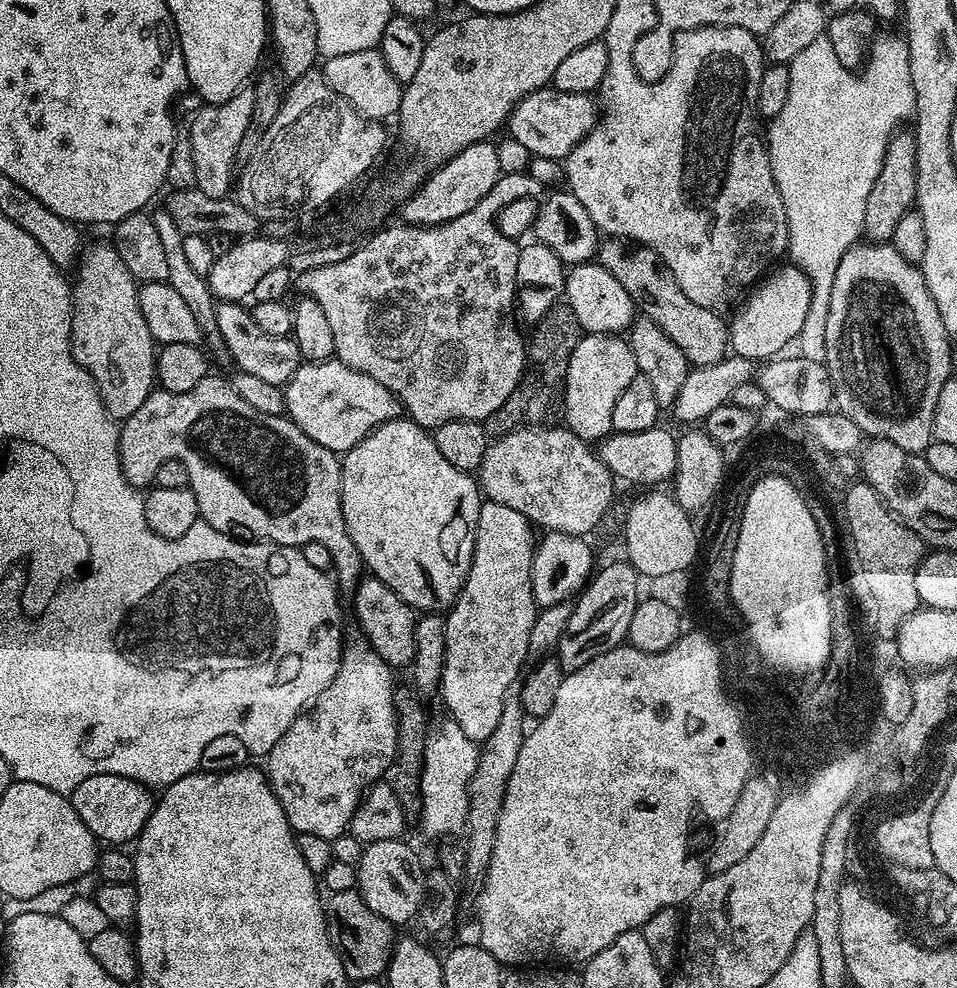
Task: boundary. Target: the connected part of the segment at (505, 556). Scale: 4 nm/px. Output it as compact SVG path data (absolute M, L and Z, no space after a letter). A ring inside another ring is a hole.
M493 500L481 503L476 537L474 538L474 554L470 562L470 574L466 578L466 582L462 586L458 598L446 612L446 619L444 621L444 629L446 630L446 658L444 659L444 669L442 670L438 696L444 699L444 704L448 707L447 715L458 726L458 730L462 730L462 734L466 734L466 738L470 738L473 742L486 741L490 738L490 734L494 734L494 726L498 726L498 718L502 718L502 706L506 702L508 693L513 691L515 684L512 683L516 679L516 683L521 679L522 671L520 672L520 667L526 664L528 660L530 626L534 626L534 618L538 611L537 602L532 596L532 553L534 551L534 536L532 540L532 531L534 531L532 521L518 510L514 510L510 506L499 504Z

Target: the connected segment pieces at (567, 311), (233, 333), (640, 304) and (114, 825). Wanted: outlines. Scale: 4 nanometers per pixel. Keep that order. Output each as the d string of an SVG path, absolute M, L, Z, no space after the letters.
M559 302L554 305L554 307L544 315L544 317L538 321L535 321L534 327L536 328L532 332L532 340L530 336L530 343L526 348L526 367L524 370L524 375L520 377L520 381L518 382L518 386L514 390L514 394L510 394L510 398L506 398L506 402L502 402L502 406L498 406L498 410L494 410L494 414L490 414L487 420L483 421L484 429L488 432L489 437L495 438L498 436L505 436L507 432L512 432L516 428L531 428L533 426L544 426L549 423L548 420L552 415L559 413L561 411L562 405L564 403L564 383L566 382L566 370L570 366L570 354L574 354L574 346L578 346L578 342L580 341L582 335L582 329L580 327L580 323L578 322L578 318L574 318L574 310L569 306L567 302Z
M220 302L216 305L216 325L222 334L222 340L232 355L232 364L246 374L255 374L266 382L281 386L287 384L293 374L299 370L302 357L296 341L286 336L265 334L258 322L254 322L251 311L240 302Z
M604 238L598 244L598 262L603 268L610 270L610 274L614 274L614 278L618 278L622 290L626 290L626 294L630 294L639 315L658 322L658 326L662 326L662 330L666 330L668 337L678 345L678 350L682 350L682 354L686 354L689 365L716 364L724 359L730 348L730 328L726 320L723 320L725 317L714 310L706 310L706 306L698 306L698 302L686 298L686 294L682 294L674 274L670 274L670 270L664 267L654 250L643 246L630 246L629 241L619 238Z
M94 774L94 778L86 778L82 782L78 782L76 789L70 793L70 799L78 818L82 818L82 822L86 822L86 826L96 835L97 841L104 843L105 840L108 843L105 845L108 846L131 845L146 826L154 807L153 793L145 785L139 784L137 780L122 778L118 774Z

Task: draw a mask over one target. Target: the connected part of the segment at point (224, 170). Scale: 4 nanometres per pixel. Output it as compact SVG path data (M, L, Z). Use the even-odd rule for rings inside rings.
M245 86L226 102L200 106L192 124L190 123L188 133L190 146L194 150L196 189L202 191L207 197L222 199L233 191L234 173L237 171L236 155L240 152L240 143L243 142L248 127L253 127L254 124L252 115L255 97L255 87Z

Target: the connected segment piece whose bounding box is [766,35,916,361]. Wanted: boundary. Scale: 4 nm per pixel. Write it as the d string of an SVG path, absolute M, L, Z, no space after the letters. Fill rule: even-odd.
M884 36L873 39L866 63L863 65L864 80L853 69L842 66L827 38L810 42L802 54L788 64L790 70L790 94L786 106L766 128L766 143L770 170L782 194L782 206L786 206L788 223L788 251L791 263L801 268L812 284L810 310L806 310L806 322L794 344L799 355L811 360L823 361L826 354L826 314L830 314L830 290L834 290L834 274L842 254L861 239L864 231L866 198L874 187L874 178L882 170L886 158L888 139L901 127L904 119L916 111L914 86L910 82L910 62L905 37Z

